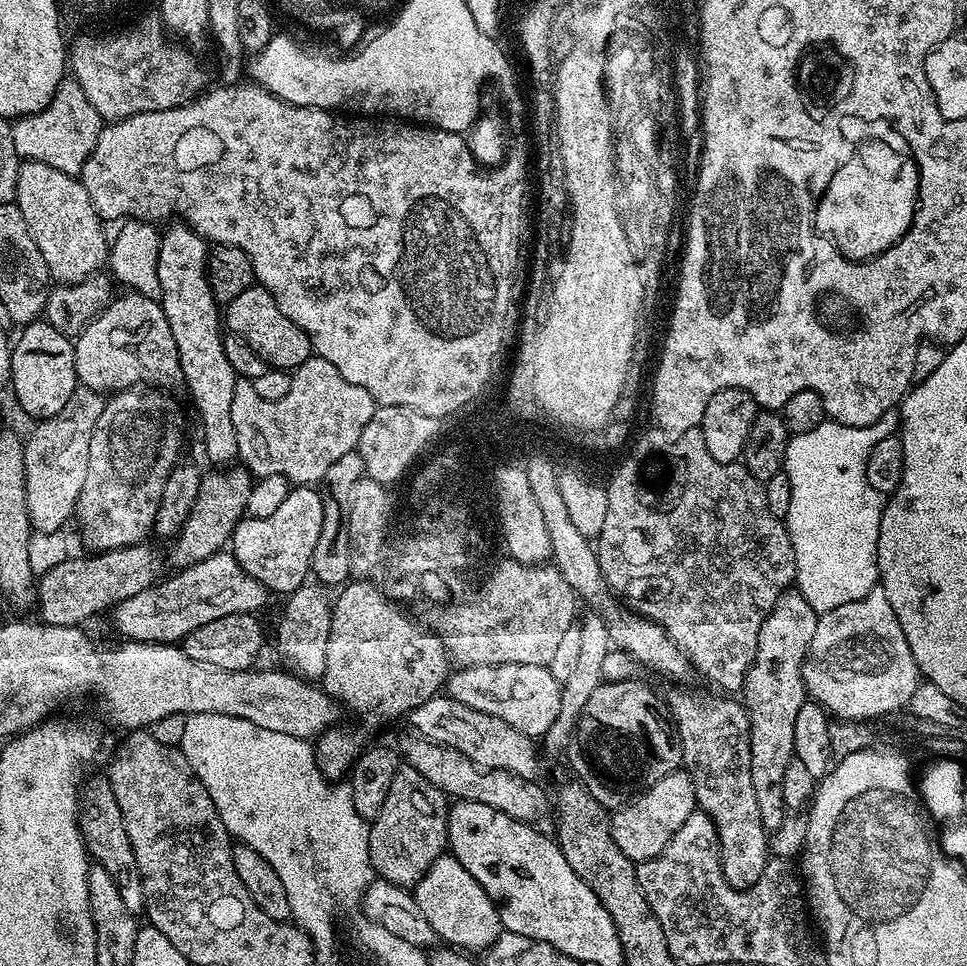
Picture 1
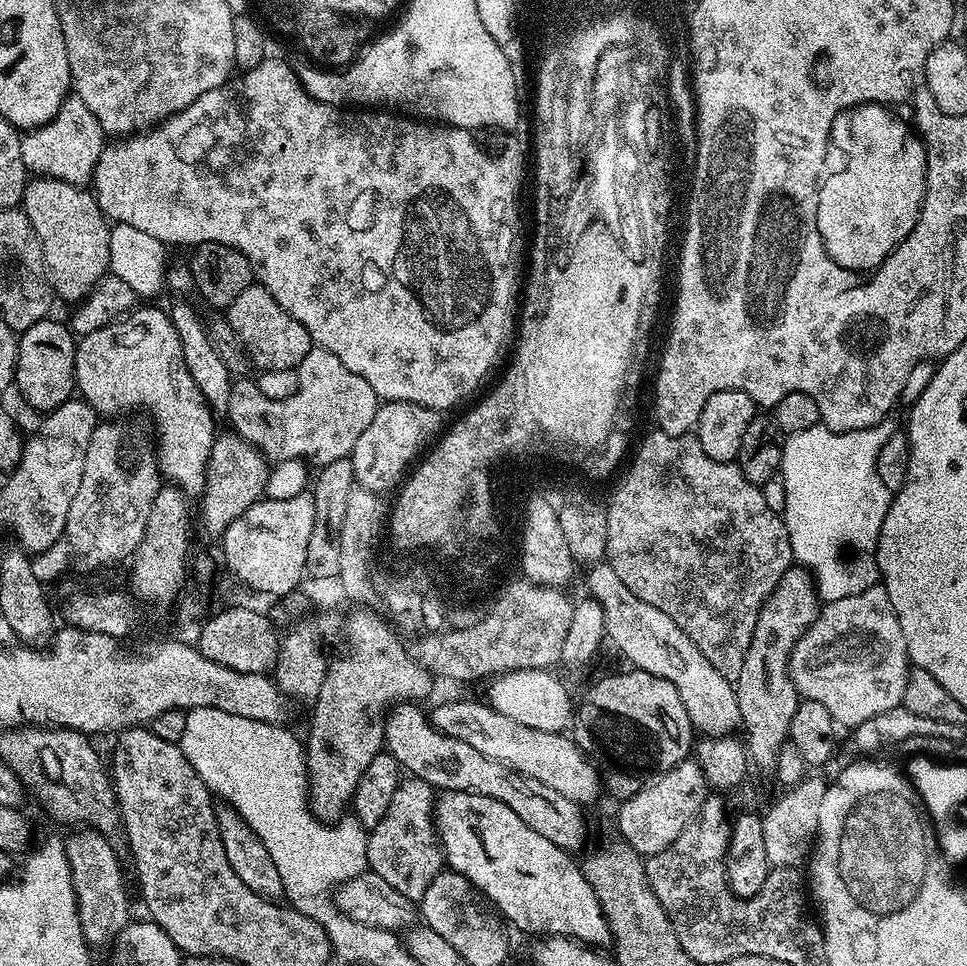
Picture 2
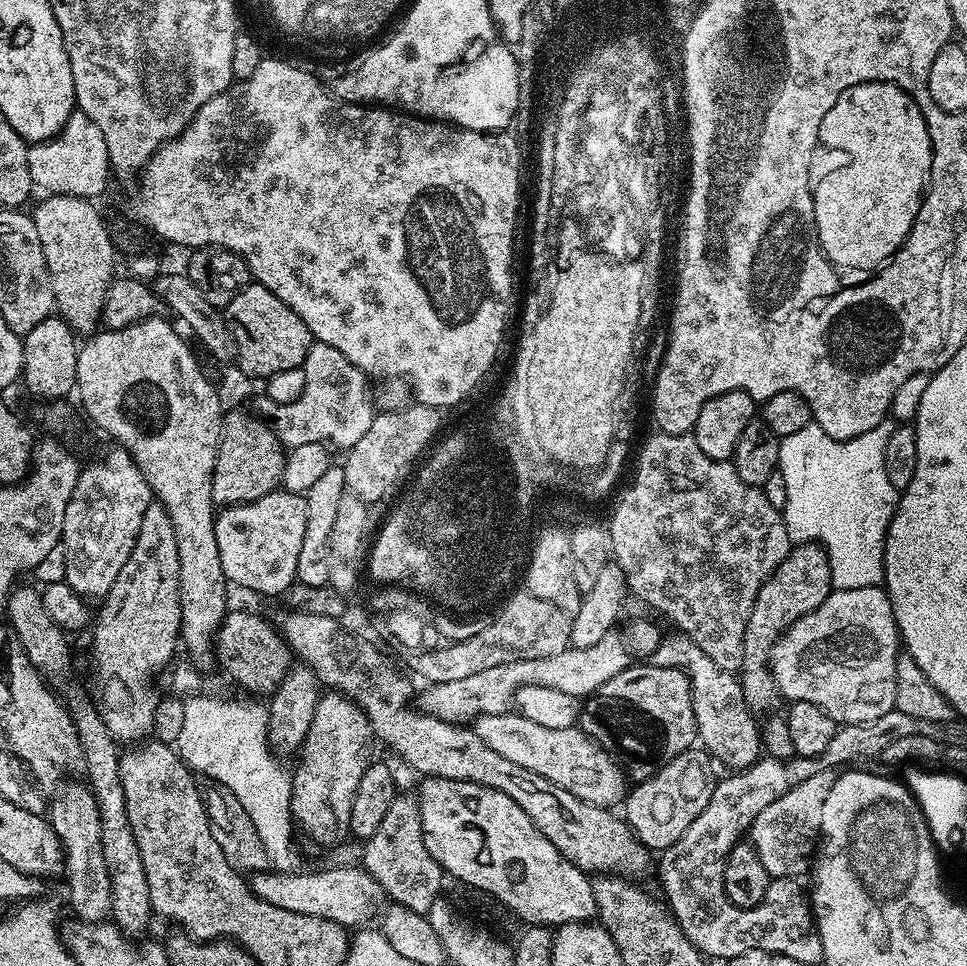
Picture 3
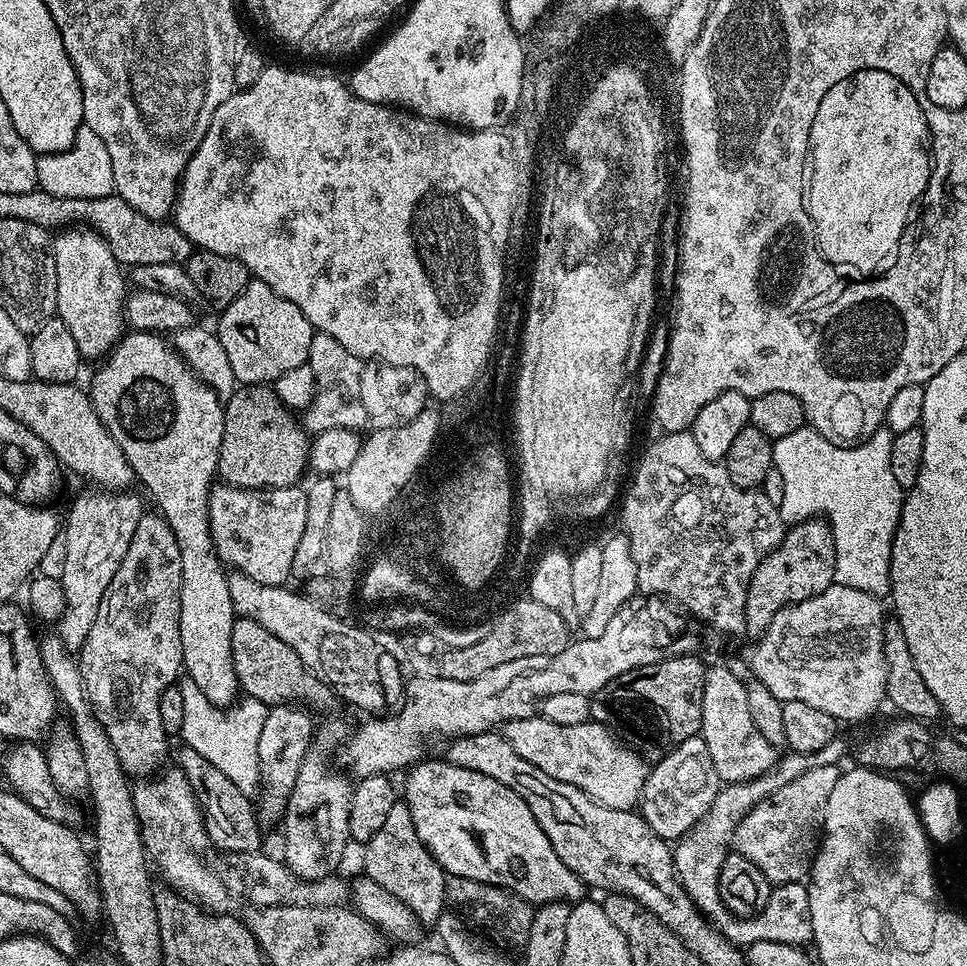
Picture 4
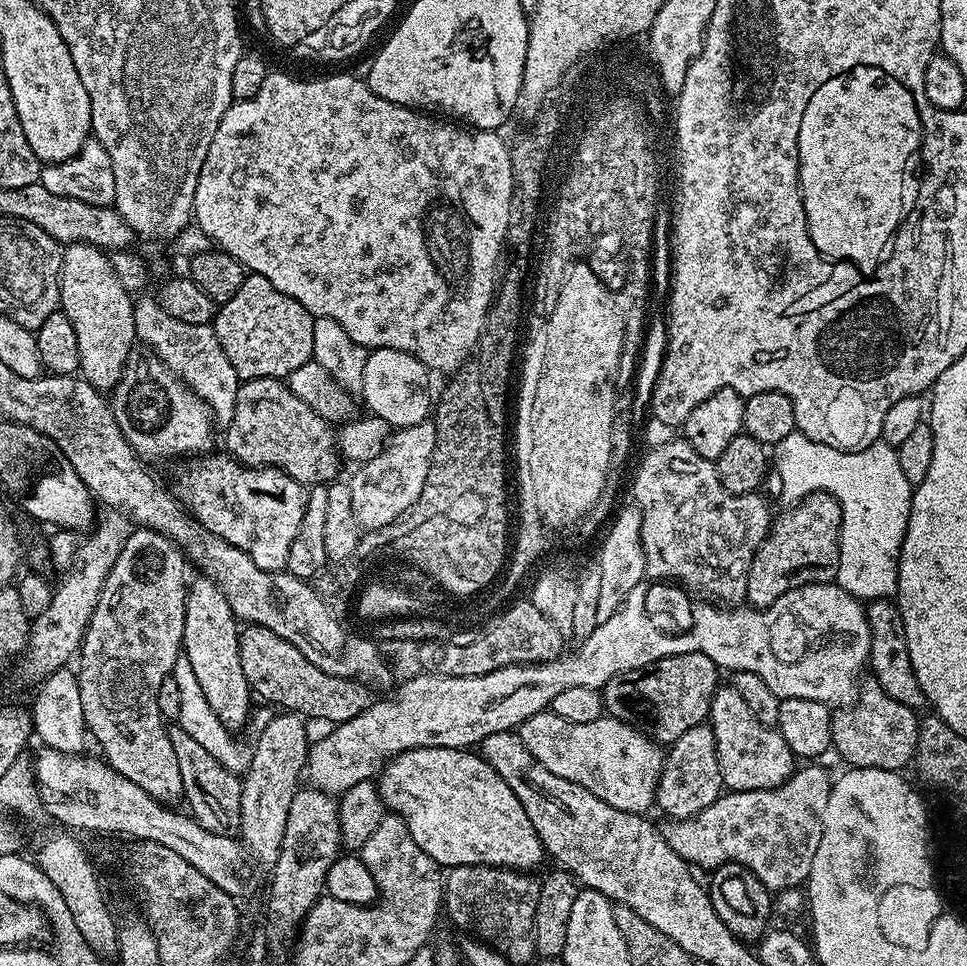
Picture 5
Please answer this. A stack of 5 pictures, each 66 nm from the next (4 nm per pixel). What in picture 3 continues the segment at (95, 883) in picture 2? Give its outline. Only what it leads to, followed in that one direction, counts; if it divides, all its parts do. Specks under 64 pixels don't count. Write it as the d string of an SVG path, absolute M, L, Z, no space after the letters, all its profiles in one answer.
M87 783L68 784L52 808L52 828L60 835L66 859L68 900L77 917L87 924L99 924L112 915L112 882L108 858L102 844L102 818L96 796Z

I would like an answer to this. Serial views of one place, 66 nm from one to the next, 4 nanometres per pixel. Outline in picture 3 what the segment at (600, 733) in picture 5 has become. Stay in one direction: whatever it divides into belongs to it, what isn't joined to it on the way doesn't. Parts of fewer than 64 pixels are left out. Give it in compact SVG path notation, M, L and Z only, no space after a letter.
M509 710L502 714L476 717L474 730L478 738L482 738L486 746L490 746L490 750L497 751L504 758L510 758L510 762L515 762L518 766L526 766L526 770L534 770L534 774L542 774L547 780L554 782L554 786L562 786L562 790L570 790L574 798L582 798L582 802L611 809L619 805L629 791L626 773L616 757L581 732L579 727L550 730L550 726L530 722L530 718L521 716L519 711Z

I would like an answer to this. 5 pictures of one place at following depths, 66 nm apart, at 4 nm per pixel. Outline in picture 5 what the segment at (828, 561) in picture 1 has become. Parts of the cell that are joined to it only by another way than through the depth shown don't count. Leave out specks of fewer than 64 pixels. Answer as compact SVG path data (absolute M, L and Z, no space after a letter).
M791 432L774 446L774 470L782 477L782 494L779 503L784 506L801 504L812 492L825 492L838 502L842 510L840 527L840 557L834 583L861 602L887 600L895 597L898 586L898 562L906 526L910 518L913 484L906 482L902 466L898 466L895 447L885 440L875 440L857 452L843 452L834 446L822 446L801 432Z

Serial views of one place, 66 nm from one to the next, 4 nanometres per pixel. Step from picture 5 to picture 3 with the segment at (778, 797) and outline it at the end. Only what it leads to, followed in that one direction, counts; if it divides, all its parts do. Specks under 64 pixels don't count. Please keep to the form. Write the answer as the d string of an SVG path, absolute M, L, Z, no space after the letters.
M831 768L822 770L822 774L813 774L811 778L806 778L806 782L802 782L802 786L794 786L794 790L786 790L782 798L774 798L774 802L770 802L770 806L766 806L766 810L754 818L750 843L762 866L766 866L769 877L800 878L804 871L809 871L821 839L822 806L836 777L837 773Z

